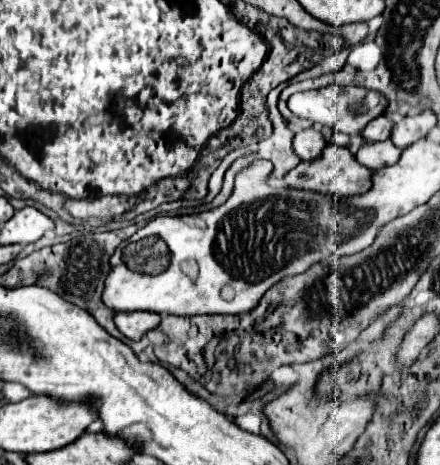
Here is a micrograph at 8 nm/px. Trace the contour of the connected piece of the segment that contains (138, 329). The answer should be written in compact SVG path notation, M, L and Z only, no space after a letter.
M132 311L132 313L118 313L116 315L116 327L132 341L140 341L144 333L148 333L150 329L158 327L160 323L160 315L158 313L150 313L150 311Z

